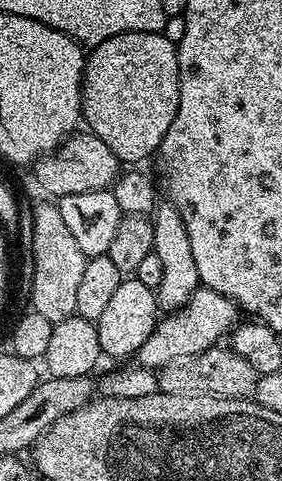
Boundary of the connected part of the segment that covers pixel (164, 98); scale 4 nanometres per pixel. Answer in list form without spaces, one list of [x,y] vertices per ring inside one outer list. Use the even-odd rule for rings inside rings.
[[[128,32],[127,34],[117,34],[108,40],[104,40],[100,45],[93,47],[89,51],[86,60],[86,70],[82,73],[82,117],[89,133],[95,134],[122,164],[142,164],[149,154],[157,155],[159,153],[164,136],[168,128],[172,128],[172,120],[176,120],[176,108],[180,104],[180,76],[178,75],[178,48],[173,41],[166,39],[165,33],[159,32]]]

